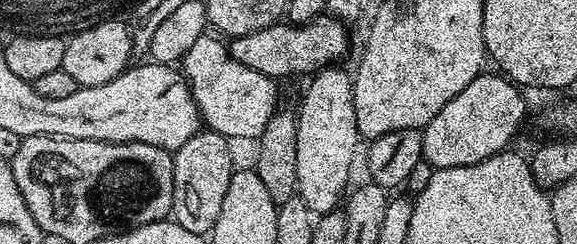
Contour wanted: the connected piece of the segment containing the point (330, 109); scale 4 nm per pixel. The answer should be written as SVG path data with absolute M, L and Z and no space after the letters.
M341 68L319 70L308 79L309 87L301 98L301 110L296 111L297 194L317 216L338 209L342 205L350 189L349 173L352 172L353 161L357 158L357 142L362 141L355 120L353 80L350 71L337 69Z

